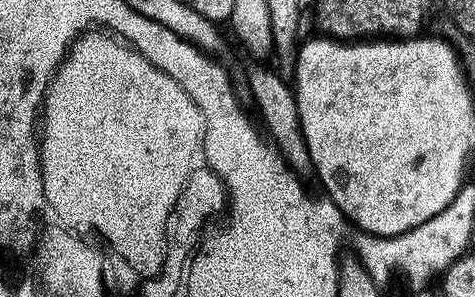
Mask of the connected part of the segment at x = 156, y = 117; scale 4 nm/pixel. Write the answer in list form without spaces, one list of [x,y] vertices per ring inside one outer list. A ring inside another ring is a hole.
[[[87,31],[75,38],[67,56],[63,58],[59,68],[51,77],[47,85],[47,93],[43,97],[41,106],[41,132],[38,134],[39,143],[39,170],[43,176],[43,199],[46,208],[52,209],[59,216],[59,221],[64,230],[78,235],[80,238],[90,238],[90,233],[100,237],[129,268],[135,273],[149,273],[155,275],[159,272],[164,257],[163,232],[165,231],[166,220],[173,211],[181,191],[185,187],[187,177],[191,174],[193,162],[201,149],[203,136],[203,116],[189,99],[189,95],[169,75],[165,75],[156,65],[149,63],[136,49],[132,49],[126,41],[106,32]]]

